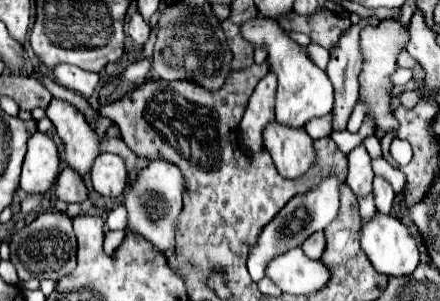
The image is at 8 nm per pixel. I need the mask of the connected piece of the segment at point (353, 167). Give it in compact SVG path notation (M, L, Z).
M363 145L355 147L349 155L349 173L347 173L347 185L353 189L357 199L367 197L371 193L371 181L373 181L373 169L371 169L371 157L365 151Z

